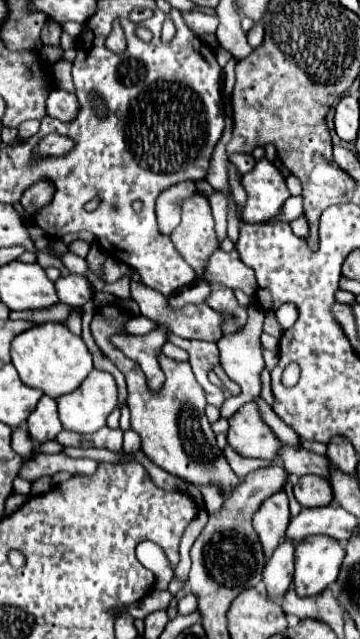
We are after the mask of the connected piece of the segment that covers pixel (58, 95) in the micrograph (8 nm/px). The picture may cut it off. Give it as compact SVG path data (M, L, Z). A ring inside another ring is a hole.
M54 88L46 100L46 114L50 118L58 118L58 120L72 120L78 114L76 94Z

